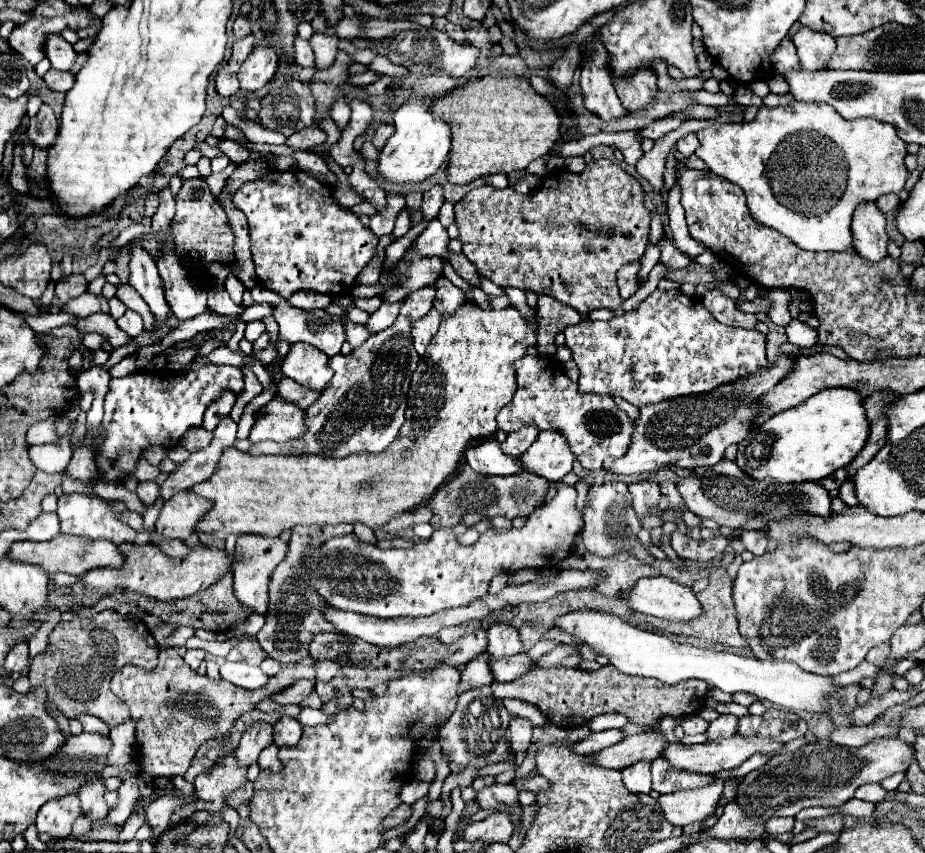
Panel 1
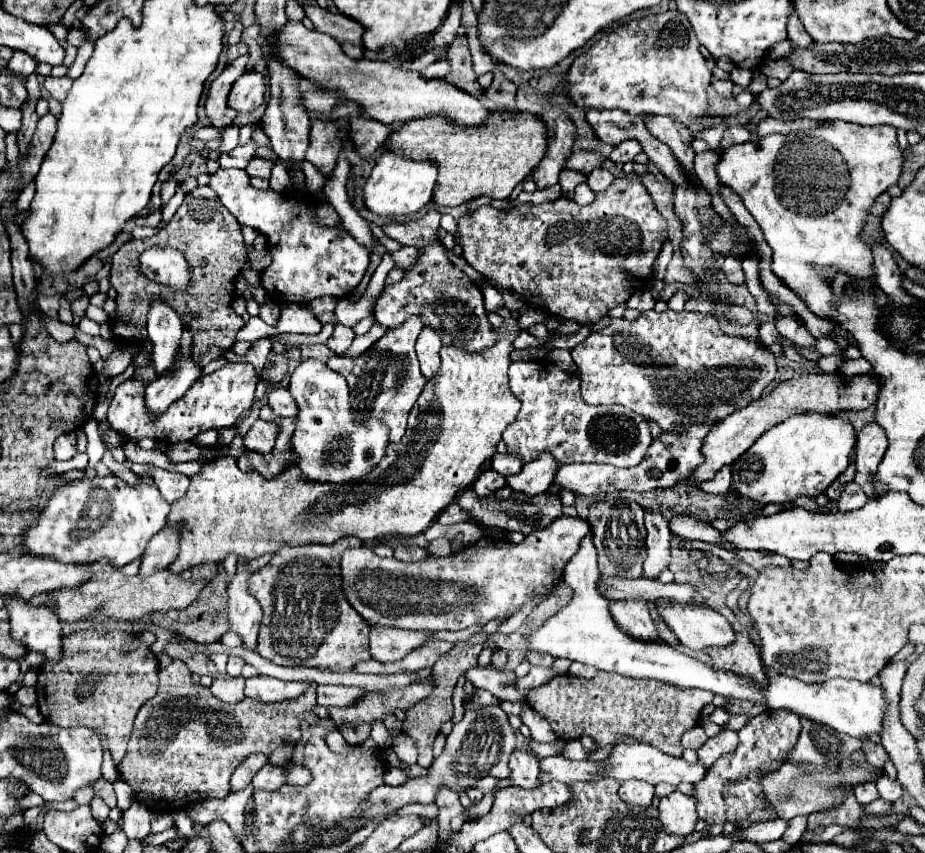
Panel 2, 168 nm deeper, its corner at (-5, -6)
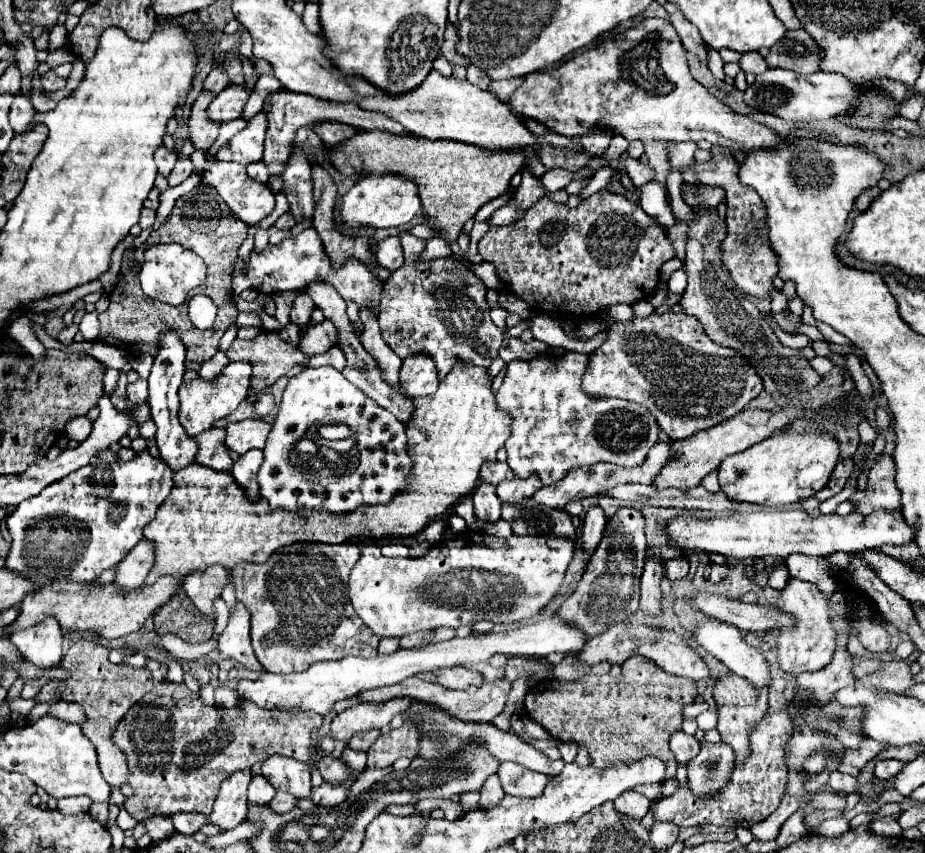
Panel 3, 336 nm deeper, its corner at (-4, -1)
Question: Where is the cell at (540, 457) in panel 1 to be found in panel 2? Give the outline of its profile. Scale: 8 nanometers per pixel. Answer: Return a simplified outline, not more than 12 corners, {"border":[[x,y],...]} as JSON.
{"border":[[550,452],[526,462],[508,476],[512,490],[542,494],[558,468]]}

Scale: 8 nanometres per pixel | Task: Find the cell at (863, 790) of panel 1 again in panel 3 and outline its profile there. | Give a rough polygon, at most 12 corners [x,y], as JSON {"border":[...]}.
{"border":[[833,771],[827,787],[835,793],[853,793],[857,779]]}

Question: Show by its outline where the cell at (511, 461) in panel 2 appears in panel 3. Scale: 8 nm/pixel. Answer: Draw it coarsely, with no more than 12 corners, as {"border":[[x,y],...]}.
{"border":[[507,463],[483,465],[479,479],[499,485],[503,479],[513,479]]}

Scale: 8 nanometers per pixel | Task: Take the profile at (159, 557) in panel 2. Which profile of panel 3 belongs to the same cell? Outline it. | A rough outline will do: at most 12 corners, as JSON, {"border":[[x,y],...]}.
{"border":[[141,539],[117,565],[115,585],[133,591],[143,585],[155,553]]}

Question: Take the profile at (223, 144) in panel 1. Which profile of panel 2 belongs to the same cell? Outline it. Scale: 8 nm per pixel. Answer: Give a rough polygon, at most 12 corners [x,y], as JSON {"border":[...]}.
{"border":[[252,158],[246,166],[250,176],[270,178],[272,162]]}

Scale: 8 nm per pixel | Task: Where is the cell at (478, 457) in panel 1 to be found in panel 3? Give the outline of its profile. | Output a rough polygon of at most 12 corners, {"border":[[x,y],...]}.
{"border":[[493,485],[473,493],[475,517],[481,523],[501,519],[501,503]]}

